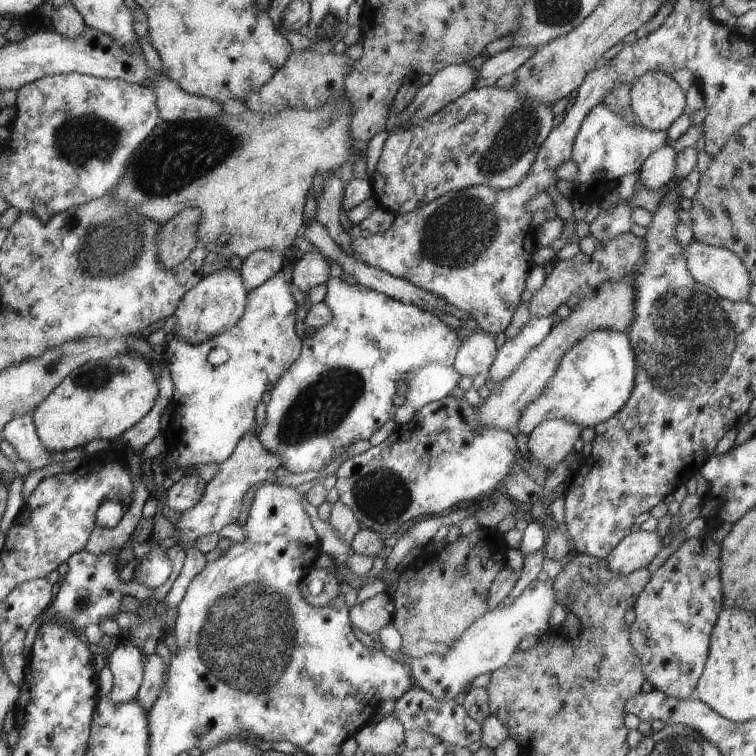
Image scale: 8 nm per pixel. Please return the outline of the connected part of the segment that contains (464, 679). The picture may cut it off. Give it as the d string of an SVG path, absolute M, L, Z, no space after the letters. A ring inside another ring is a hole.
M533 580L524 592L512 602L492 608L484 617L474 621L449 650L448 654L428 654L422 658L404 657L400 652L395 654L400 661L413 672L416 686L433 694L438 700L450 700L464 693L467 686L486 672L493 673L498 668L506 666L509 657L517 652L518 644L524 636L542 636L552 629L549 618L553 608L559 603L557 590L546 586L544 581Z

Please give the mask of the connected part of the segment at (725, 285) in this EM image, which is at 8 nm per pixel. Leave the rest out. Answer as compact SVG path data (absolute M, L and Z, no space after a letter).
M696 240L690 242L683 250L690 275L698 283L709 287L721 298L732 301L748 301L754 286L752 276L749 274L748 268L746 268L744 260L734 254L733 251L721 246L712 247Z

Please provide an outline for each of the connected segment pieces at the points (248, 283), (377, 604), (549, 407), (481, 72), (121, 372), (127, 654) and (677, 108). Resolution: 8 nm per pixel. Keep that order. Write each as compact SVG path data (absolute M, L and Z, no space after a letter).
M269 249L251 253L240 266L246 291L250 292L267 282L284 267L284 256Z
M385 590L350 609L354 625L366 634L376 634L393 620L394 605L390 593Z
M598 330L585 337L562 358L561 367L550 380L549 388L526 408L518 430L530 435L542 422L565 419L583 428L613 418L632 397L636 380L636 352L626 332Z
M511 47L505 52L490 57L483 66L477 70L478 77L473 89L493 87L494 84L507 73L514 73L526 60L536 52L536 47Z
M132 354L90 361L71 373L32 413L37 434L50 453L82 449L95 439L115 442L156 403L159 383L148 362Z
M121 640L107 657L107 667L113 674L113 687L108 696L115 703L132 702L141 688L144 674L144 654L136 646L126 646Z
M661 71L639 77L631 85L629 96L638 124L650 131L667 131L688 110L685 92Z

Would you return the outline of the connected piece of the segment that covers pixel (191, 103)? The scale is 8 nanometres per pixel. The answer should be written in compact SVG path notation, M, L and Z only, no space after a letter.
M152 71L154 86L157 94L157 106L160 108L161 121L167 123L182 121L201 121L206 118L218 118L224 111L222 105L214 99L191 95L182 90L173 79Z

